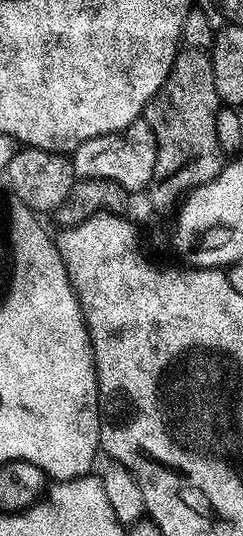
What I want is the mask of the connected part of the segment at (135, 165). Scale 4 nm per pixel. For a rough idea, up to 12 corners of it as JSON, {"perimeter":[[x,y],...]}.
{"perimeter":[[143,118],[70,156],[80,178],[147,189],[156,139]]}

